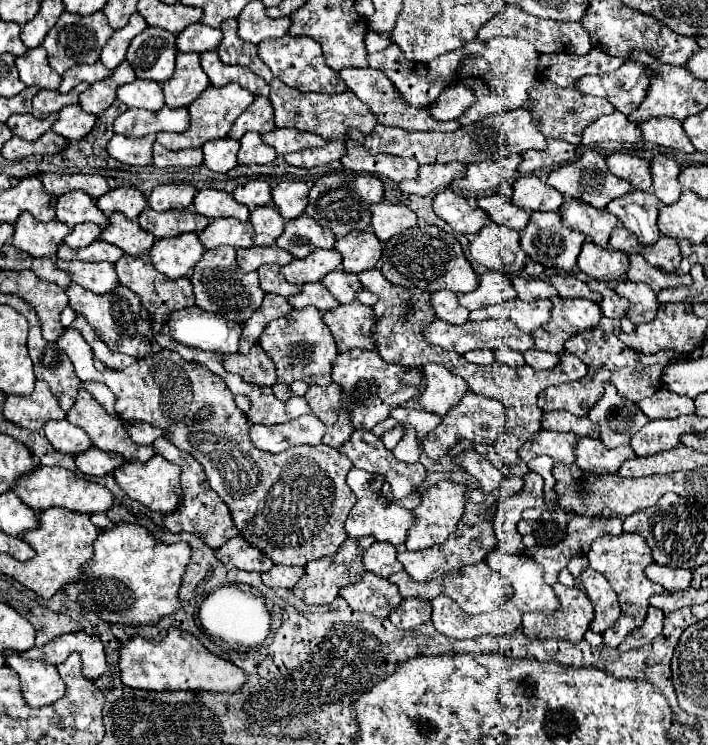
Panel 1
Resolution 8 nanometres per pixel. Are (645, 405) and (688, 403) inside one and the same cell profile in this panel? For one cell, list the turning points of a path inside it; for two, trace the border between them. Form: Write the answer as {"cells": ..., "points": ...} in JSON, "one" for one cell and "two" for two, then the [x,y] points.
{"cells":"one","points":[[667,404]]}

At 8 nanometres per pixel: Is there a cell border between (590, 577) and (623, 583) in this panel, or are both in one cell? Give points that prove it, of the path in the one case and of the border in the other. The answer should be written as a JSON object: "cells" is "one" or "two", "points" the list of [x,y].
{"cells":"two","points":[[589,567],[601,572],[608,579],[610,586],[612,586],[619,598],[621,606],[620,618],[602,635]]}

